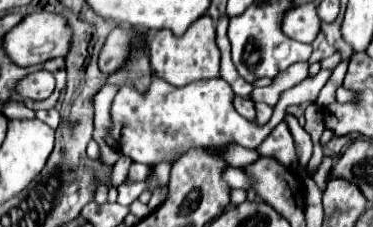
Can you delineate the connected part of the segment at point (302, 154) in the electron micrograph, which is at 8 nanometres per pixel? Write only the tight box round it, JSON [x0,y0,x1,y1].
[285,113,313,165]

